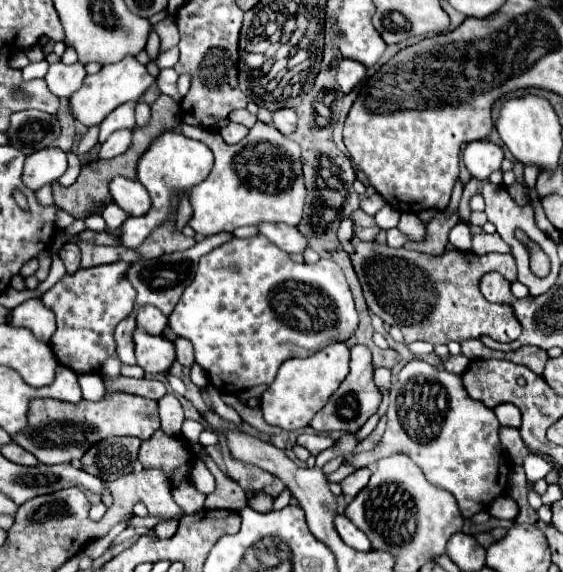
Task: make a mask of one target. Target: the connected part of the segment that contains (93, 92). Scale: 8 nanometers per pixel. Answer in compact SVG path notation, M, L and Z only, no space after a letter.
M126 56L116 64L104 64L102 70L94 76L86 76L82 88L70 98L72 116L86 126L100 124L114 108L124 102L138 102L142 94L154 84L154 76L148 74L146 66L136 60L136 56Z

